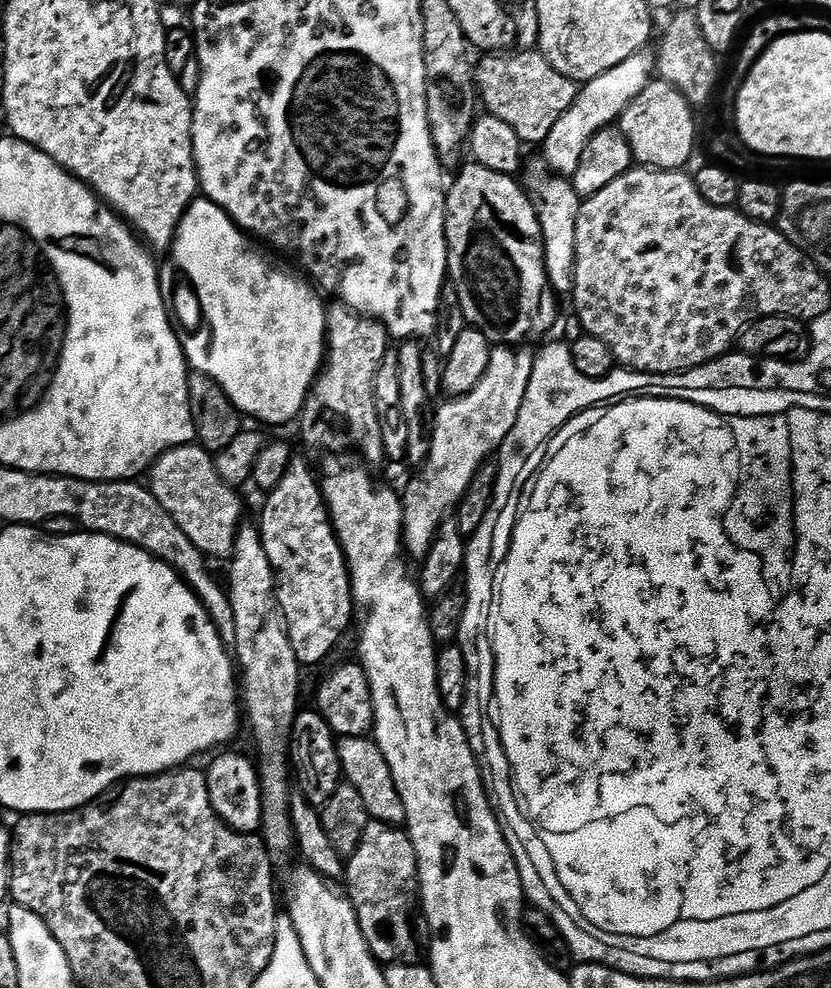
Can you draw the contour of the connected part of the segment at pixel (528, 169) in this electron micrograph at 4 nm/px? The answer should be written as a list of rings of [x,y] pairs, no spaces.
[[[536,158],[523,165],[522,187],[532,199],[536,207],[538,222],[542,226],[544,239],[544,265],[548,275],[548,283],[557,294],[571,293],[576,273],[576,227],[582,198],[572,189],[572,181],[566,176],[557,176],[551,171],[543,159]]]

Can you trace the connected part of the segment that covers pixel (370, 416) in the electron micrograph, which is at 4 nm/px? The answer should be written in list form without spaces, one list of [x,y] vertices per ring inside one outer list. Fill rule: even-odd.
[[[339,302],[333,304],[333,308],[331,305],[327,309],[328,335],[324,367],[320,369],[320,374],[306,398],[304,409],[298,417],[300,440],[312,452],[348,452],[353,448],[354,451],[360,452],[365,465],[385,463],[382,426],[378,422],[378,410],[374,398],[374,378],[378,378],[378,366],[382,366],[382,358],[386,358],[386,354],[390,351],[390,337],[384,325],[379,324],[377,320],[360,316]]]

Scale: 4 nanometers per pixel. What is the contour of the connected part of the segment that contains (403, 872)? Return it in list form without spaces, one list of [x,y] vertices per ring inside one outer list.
[[[372,820],[366,826],[365,833],[362,834],[361,842],[357,846],[357,850],[353,853],[346,864],[346,895],[349,900],[352,901],[354,910],[356,911],[356,917],[360,923],[360,929],[362,934],[366,938],[366,942],[370,946],[372,956],[375,960],[379,960],[381,965],[391,966],[394,964],[418,964],[421,963],[422,957],[420,957],[420,940],[416,937],[416,916],[418,920],[418,905],[420,904],[420,875],[416,869],[416,855],[414,854],[414,846],[412,845],[412,839],[408,837],[407,831],[403,827],[393,826],[391,824],[384,824],[380,820]]]

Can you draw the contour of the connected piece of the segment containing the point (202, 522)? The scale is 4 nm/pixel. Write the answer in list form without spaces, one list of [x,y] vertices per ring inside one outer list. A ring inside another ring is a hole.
[[[196,442],[171,448],[156,459],[150,469],[151,476],[150,490],[154,498],[158,498],[162,510],[182,526],[182,534],[186,534],[205,556],[227,561],[245,519],[244,504],[240,501],[241,493],[218,474],[213,453]]]

